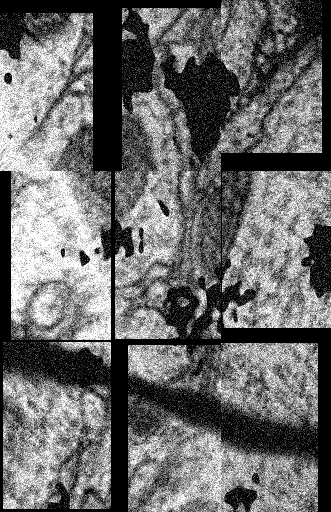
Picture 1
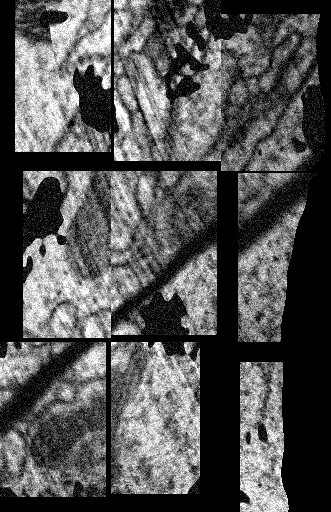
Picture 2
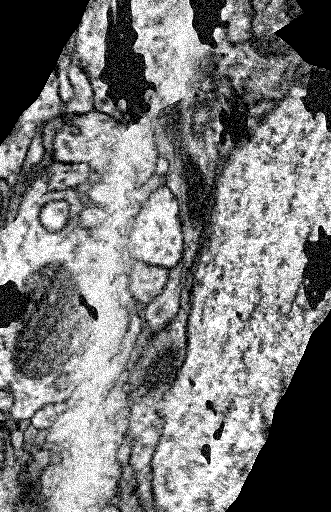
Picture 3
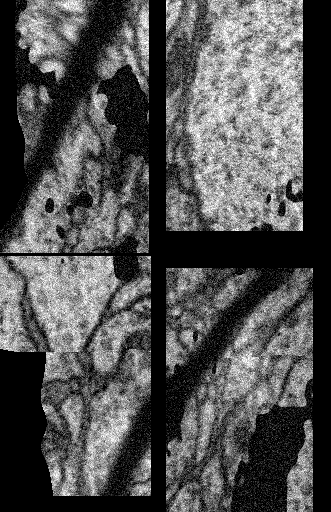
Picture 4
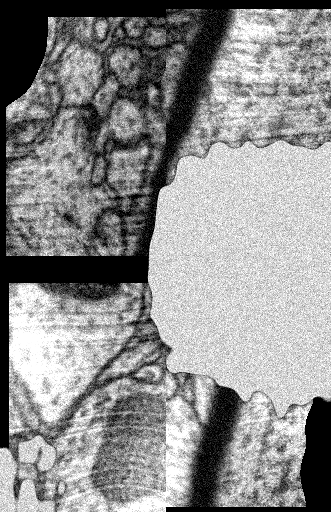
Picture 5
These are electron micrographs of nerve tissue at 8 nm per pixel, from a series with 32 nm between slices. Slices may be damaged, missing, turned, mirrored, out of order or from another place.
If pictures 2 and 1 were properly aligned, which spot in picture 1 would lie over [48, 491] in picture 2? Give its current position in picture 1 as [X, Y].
[146, 458]

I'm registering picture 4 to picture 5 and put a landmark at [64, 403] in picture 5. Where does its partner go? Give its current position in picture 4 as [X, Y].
[76, 340]

